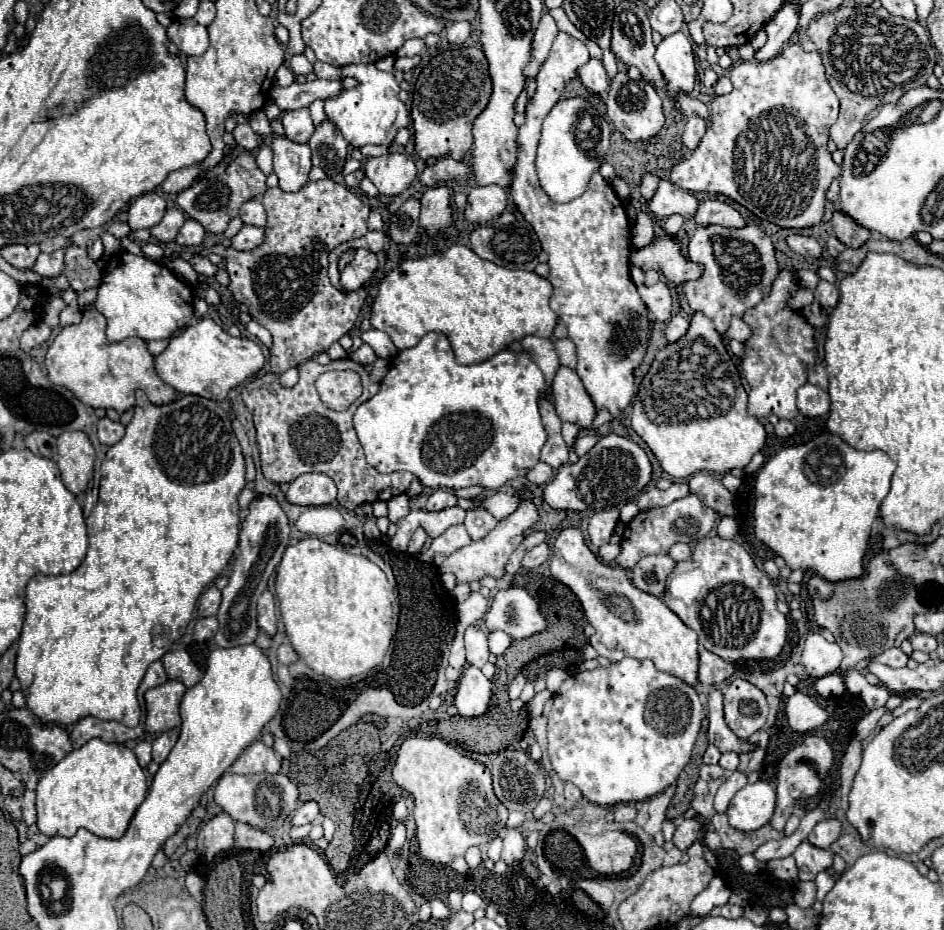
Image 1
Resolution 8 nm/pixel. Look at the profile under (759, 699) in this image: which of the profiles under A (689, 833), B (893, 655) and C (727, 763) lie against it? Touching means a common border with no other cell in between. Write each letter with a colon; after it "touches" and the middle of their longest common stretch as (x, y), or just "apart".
A: apart
B: apart
C: apart

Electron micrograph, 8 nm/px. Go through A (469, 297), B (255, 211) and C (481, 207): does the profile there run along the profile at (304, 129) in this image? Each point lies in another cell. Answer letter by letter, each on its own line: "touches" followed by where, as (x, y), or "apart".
A: apart
B: apart
C: apart

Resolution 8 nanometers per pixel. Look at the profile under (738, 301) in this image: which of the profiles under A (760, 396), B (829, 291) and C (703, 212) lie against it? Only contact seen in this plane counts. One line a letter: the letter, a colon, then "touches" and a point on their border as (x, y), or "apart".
A: touches (764, 296)
B: apart
C: touches (722, 225)

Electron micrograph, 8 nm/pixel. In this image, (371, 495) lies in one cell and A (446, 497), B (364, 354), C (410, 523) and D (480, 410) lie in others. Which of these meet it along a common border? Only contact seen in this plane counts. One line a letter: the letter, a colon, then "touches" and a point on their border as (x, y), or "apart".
A: apart
B: touches (357, 361)
C: apart
D: touches (370, 464)

